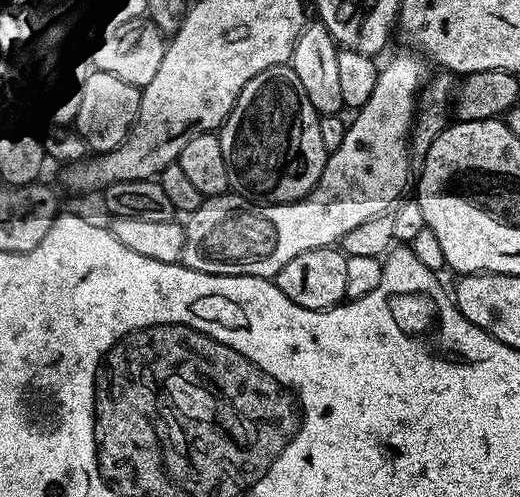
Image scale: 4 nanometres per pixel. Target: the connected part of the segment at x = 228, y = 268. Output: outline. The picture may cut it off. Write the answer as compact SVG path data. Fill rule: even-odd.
M408 53L412 54L400 54L397 58L390 59L377 73L370 100L366 100L366 104L355 111L353 118L356 119L348 122L346 140L342 140L341 147L329 153L324 162L320 183L306 197L277 206L254 202L235 192L205 198L203 204L186 218L183 265L207 274L237 274L272 280L283 266L294 260L294 256L302 256L302 252L310 252L323 246L335 247L360 225L380 215L387 215L406 194L408 137L413 137L418 99L430 74L425 59L419 53Z

